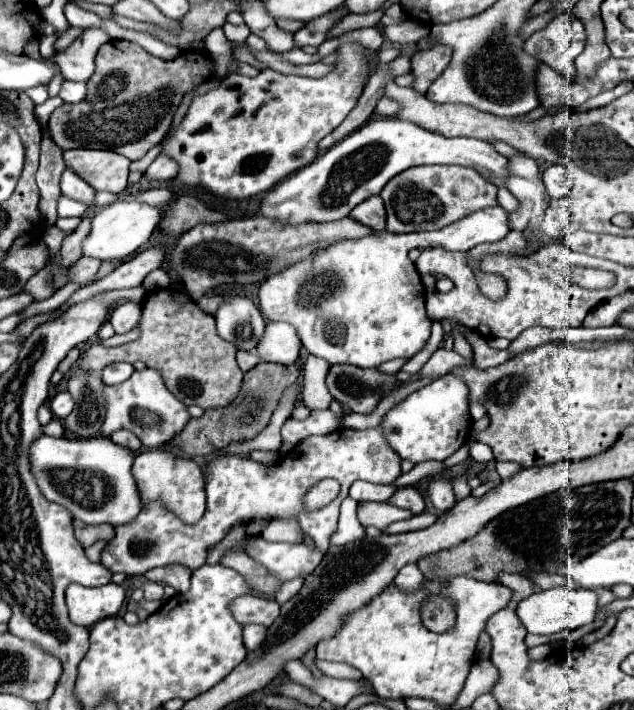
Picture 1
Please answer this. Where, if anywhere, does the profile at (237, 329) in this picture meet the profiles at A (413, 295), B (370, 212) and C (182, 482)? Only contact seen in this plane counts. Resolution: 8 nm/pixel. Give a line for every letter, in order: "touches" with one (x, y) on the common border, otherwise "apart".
A: touches (260, 311)
B: apart
C: apart

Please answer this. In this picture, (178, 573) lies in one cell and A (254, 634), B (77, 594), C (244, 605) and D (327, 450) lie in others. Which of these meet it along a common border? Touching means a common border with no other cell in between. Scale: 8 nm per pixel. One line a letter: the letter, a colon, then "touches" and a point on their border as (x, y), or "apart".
A: apart
B: apart
C: apart
D: touches (168, 565)

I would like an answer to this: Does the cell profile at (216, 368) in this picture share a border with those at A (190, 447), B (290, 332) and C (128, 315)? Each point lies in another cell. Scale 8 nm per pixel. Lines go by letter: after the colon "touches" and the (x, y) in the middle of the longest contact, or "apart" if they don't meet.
A: touches (233, 400)
B: apart
C: touches (140, 313)

